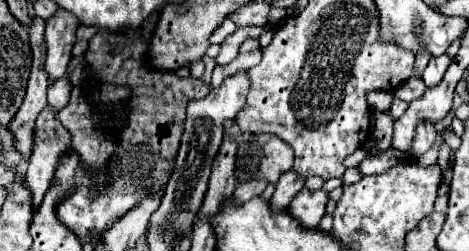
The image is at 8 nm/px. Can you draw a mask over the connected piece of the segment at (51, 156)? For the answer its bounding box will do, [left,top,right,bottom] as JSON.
[26,107,72,213]

